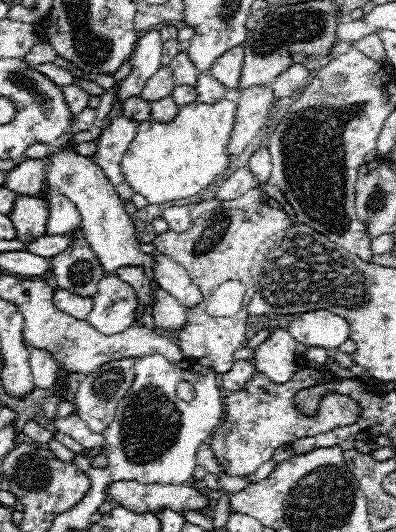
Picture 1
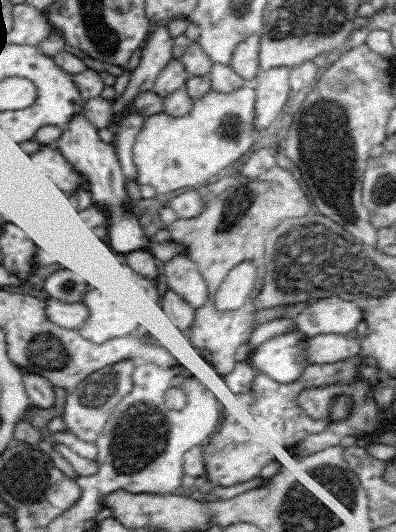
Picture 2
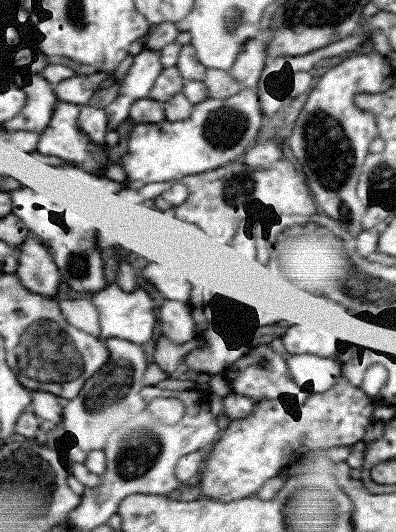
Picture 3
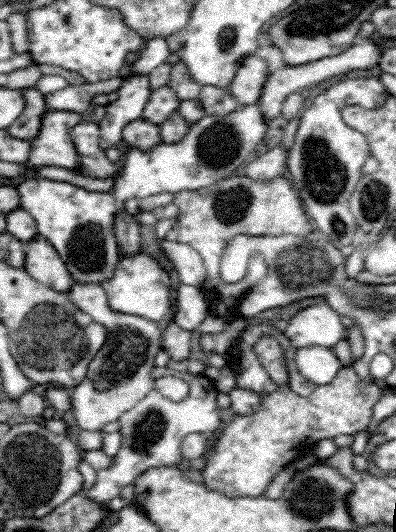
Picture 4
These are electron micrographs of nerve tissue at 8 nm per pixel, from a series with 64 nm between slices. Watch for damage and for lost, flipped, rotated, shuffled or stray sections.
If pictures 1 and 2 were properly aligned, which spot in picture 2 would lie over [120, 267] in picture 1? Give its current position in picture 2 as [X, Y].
[129, 258]

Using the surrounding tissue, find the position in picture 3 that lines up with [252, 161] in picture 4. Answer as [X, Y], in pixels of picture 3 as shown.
[259, 143]

